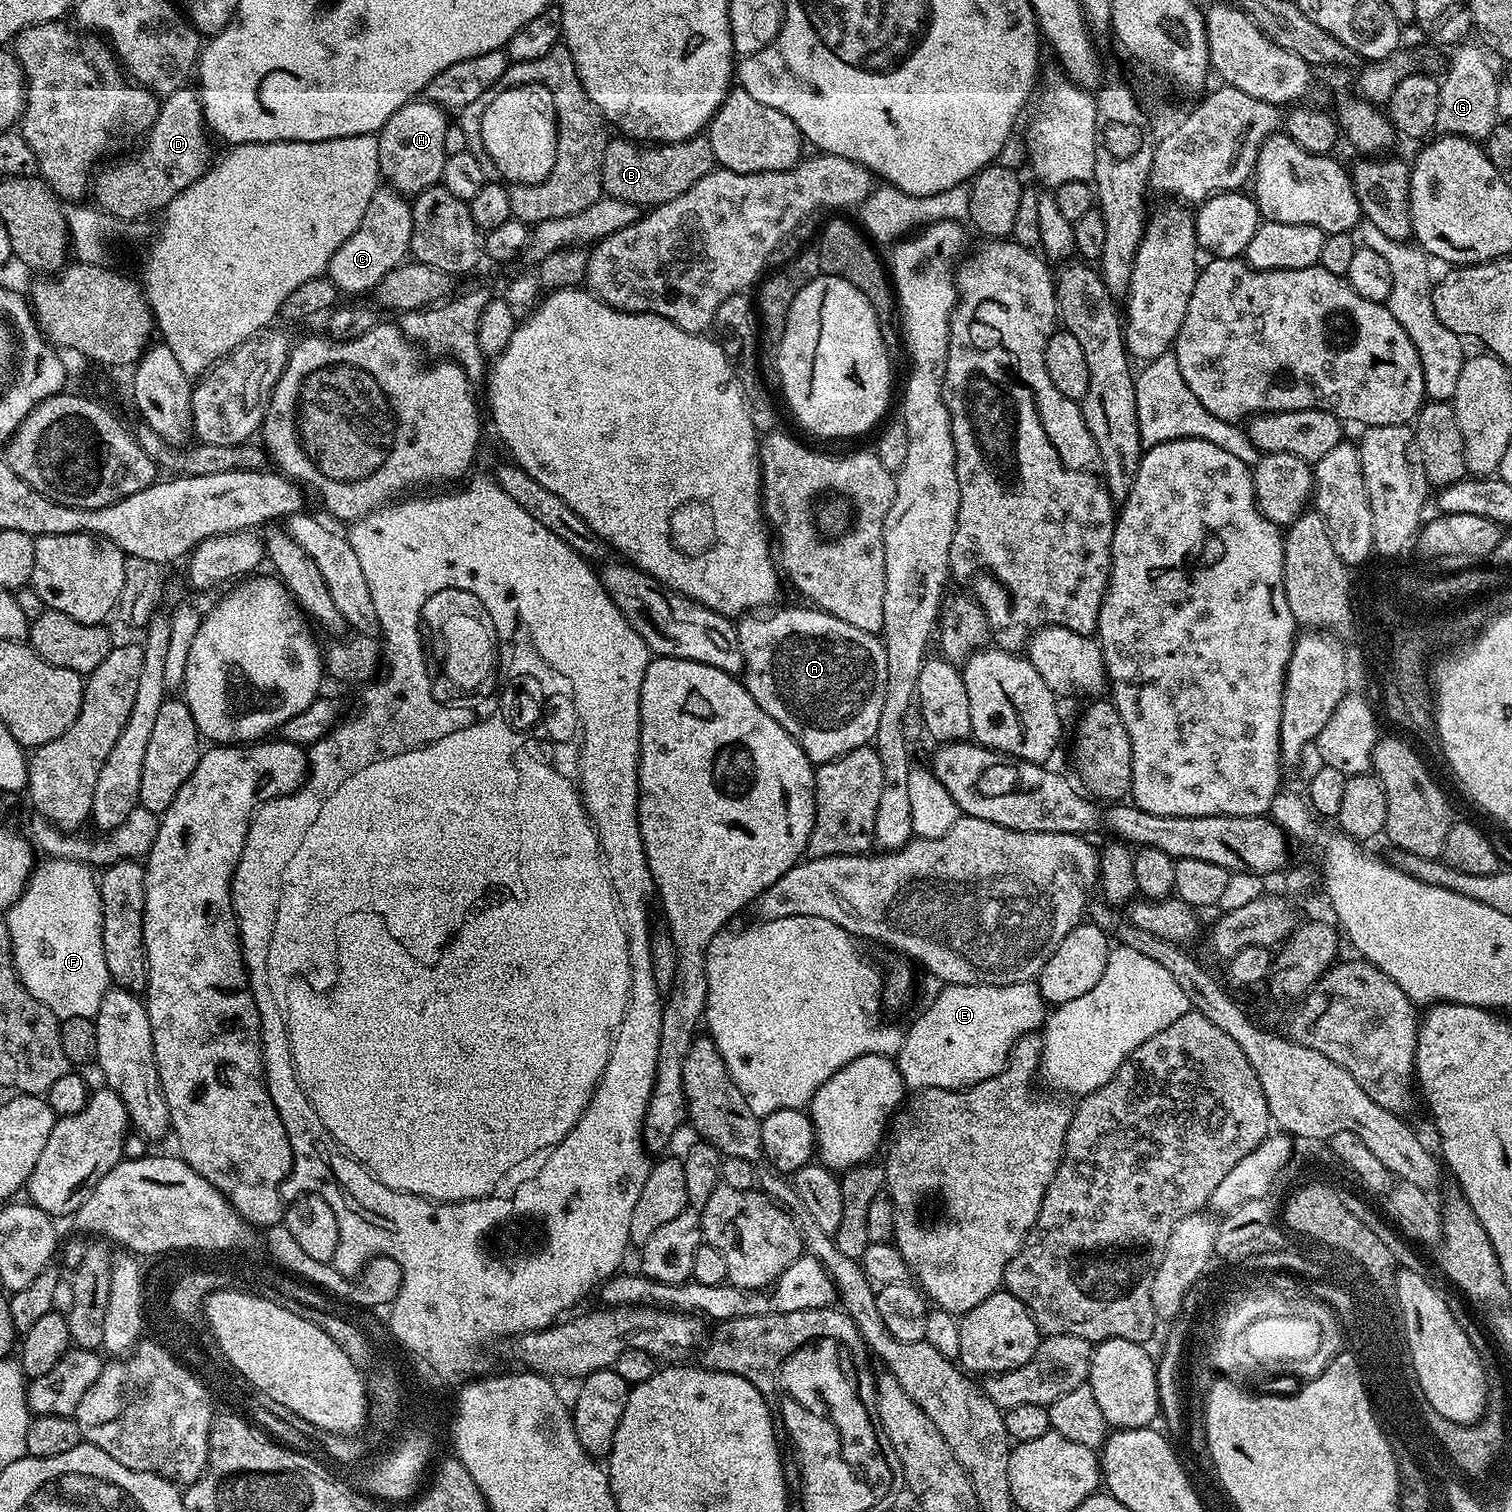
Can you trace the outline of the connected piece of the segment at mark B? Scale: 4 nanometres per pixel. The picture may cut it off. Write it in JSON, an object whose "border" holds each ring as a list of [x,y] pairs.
{"border":[[[704,134],[673,144],[612,138],[609,139],[602,158],[600,186],[603,195],[613,196],[622,202],[637,206],[655,206],[678,198],[678,194],[686,194],[686,190],[690,190],[694,182],[706,178],[706,174],[710,174],[716,167],[714,146],[710,146],[708,137]]]}

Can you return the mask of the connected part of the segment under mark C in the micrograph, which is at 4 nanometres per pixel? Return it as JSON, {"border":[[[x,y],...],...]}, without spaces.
{"border":[[[381,186],[374,198],[370,198],[370,206],[366,206],[366,214],[362,214],[358,230],[354,230],[354,234],[334,252],[334,258],[330,258],[327,275],[341,293],[369,293],[390,270],[405,263],[411,246],[412,205],[409,197],[391,186]]]}

